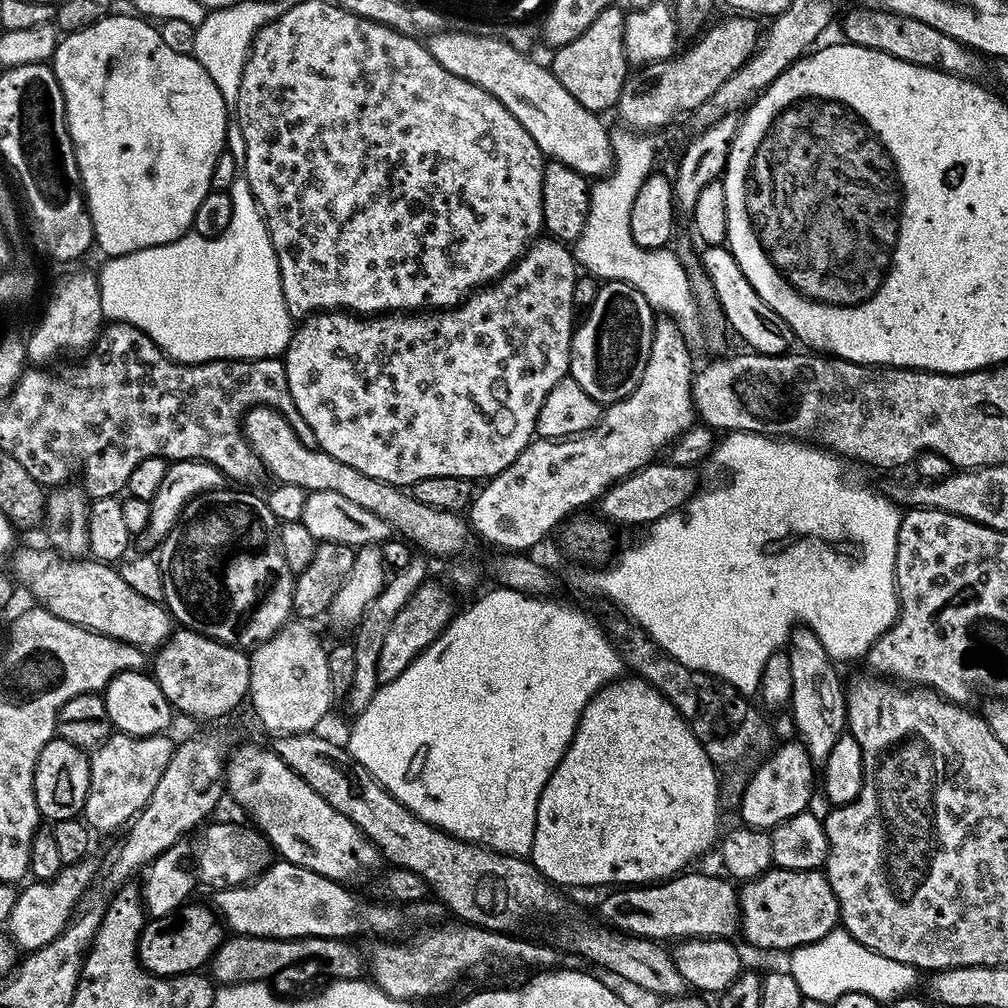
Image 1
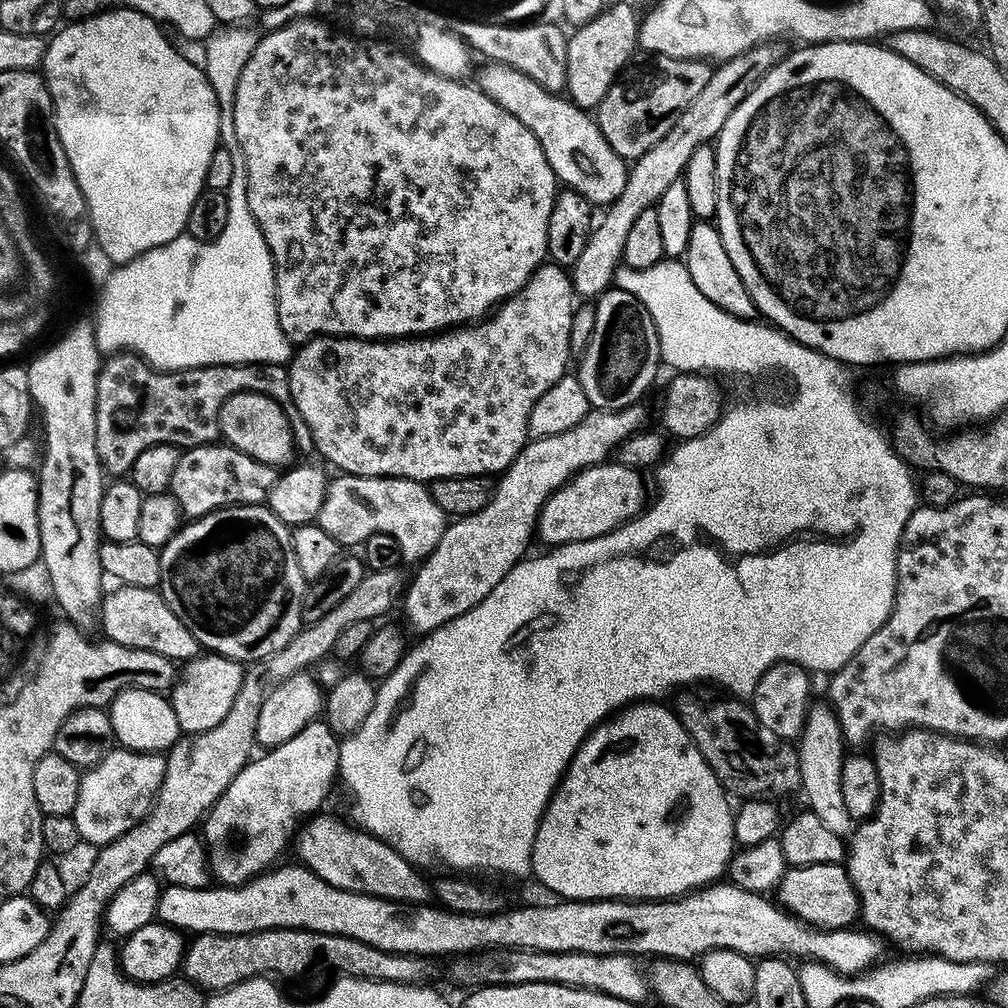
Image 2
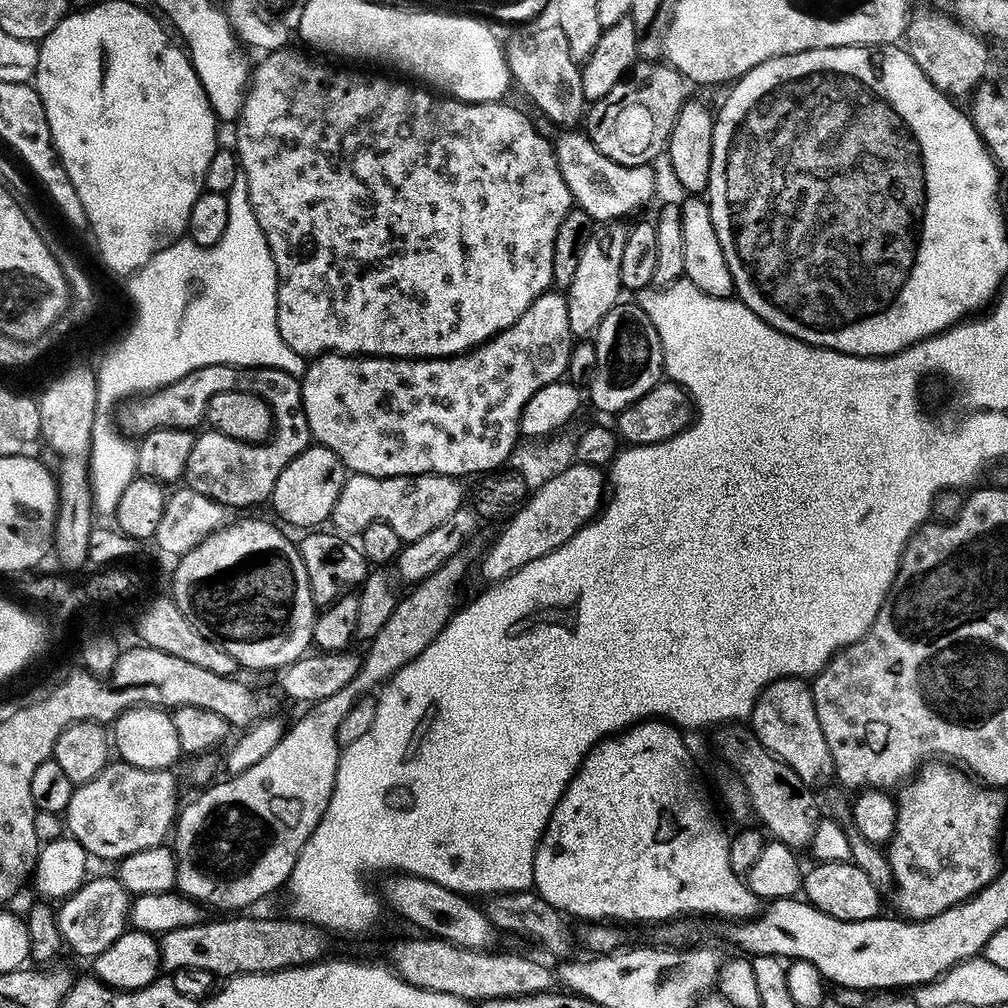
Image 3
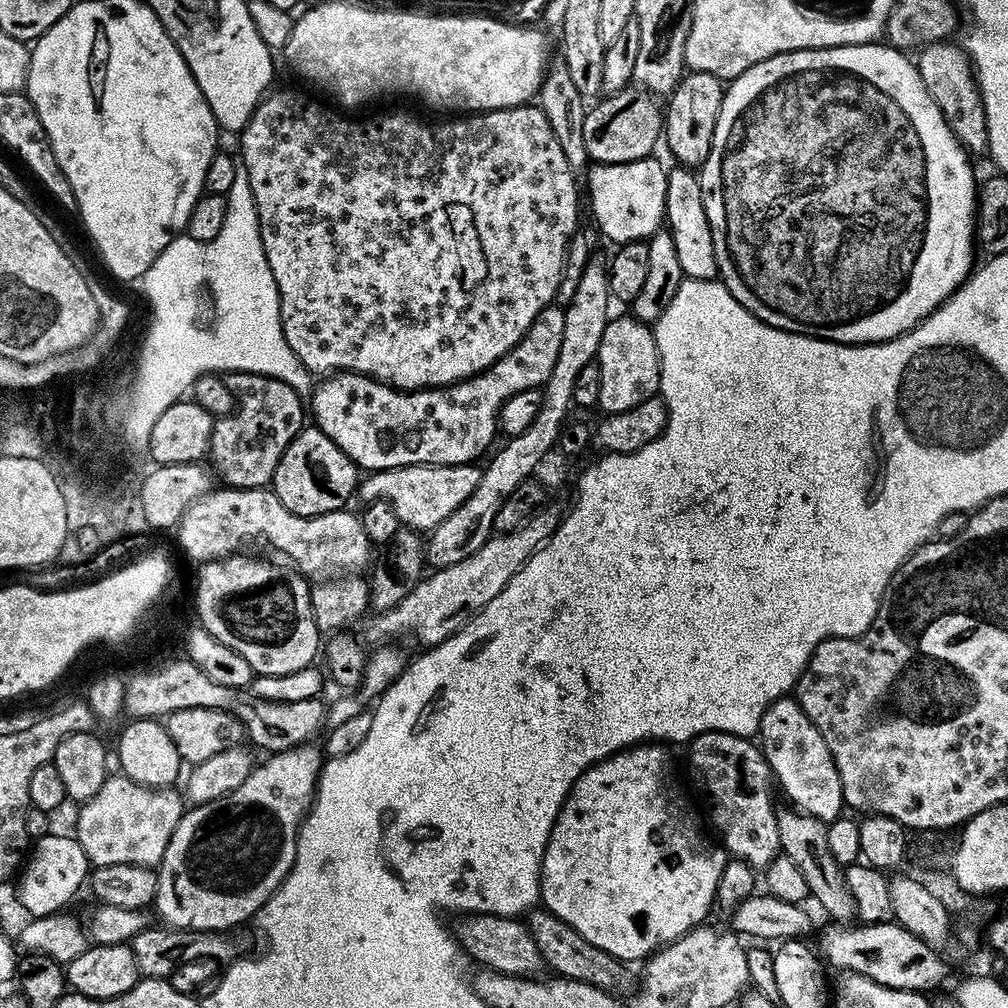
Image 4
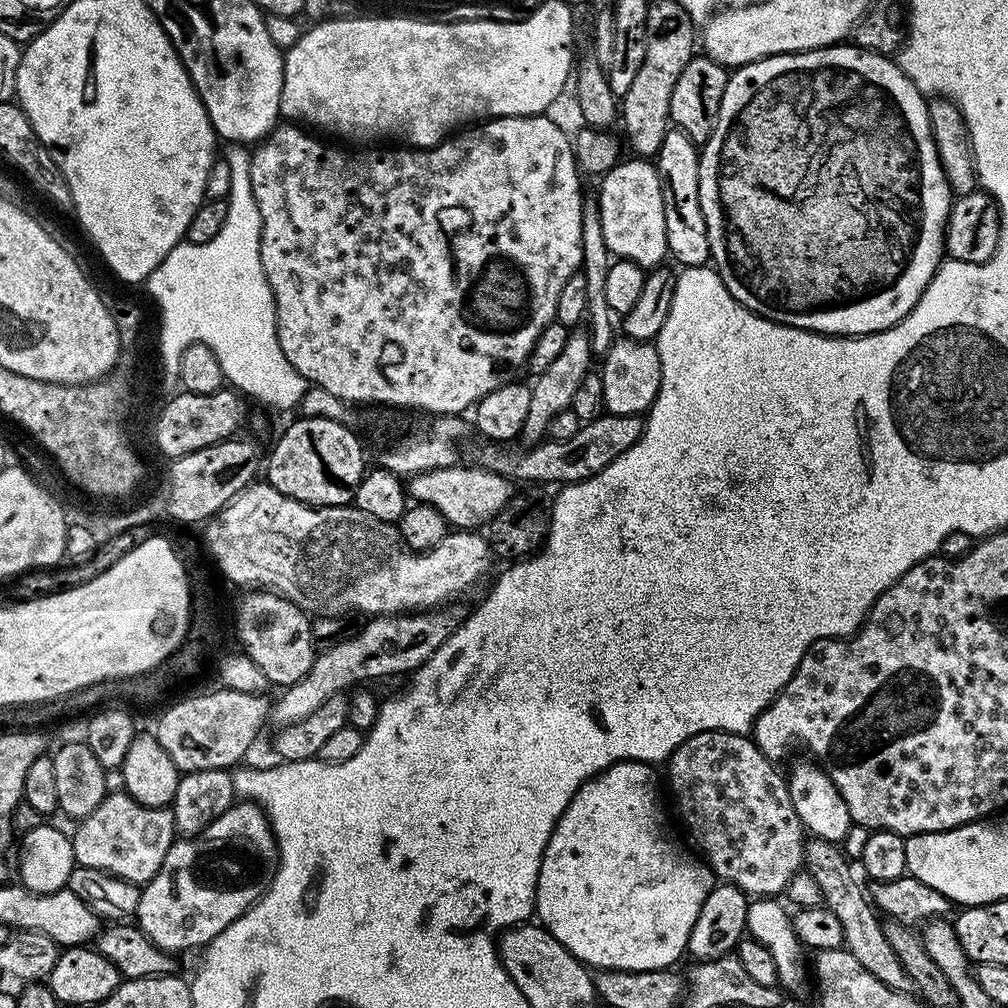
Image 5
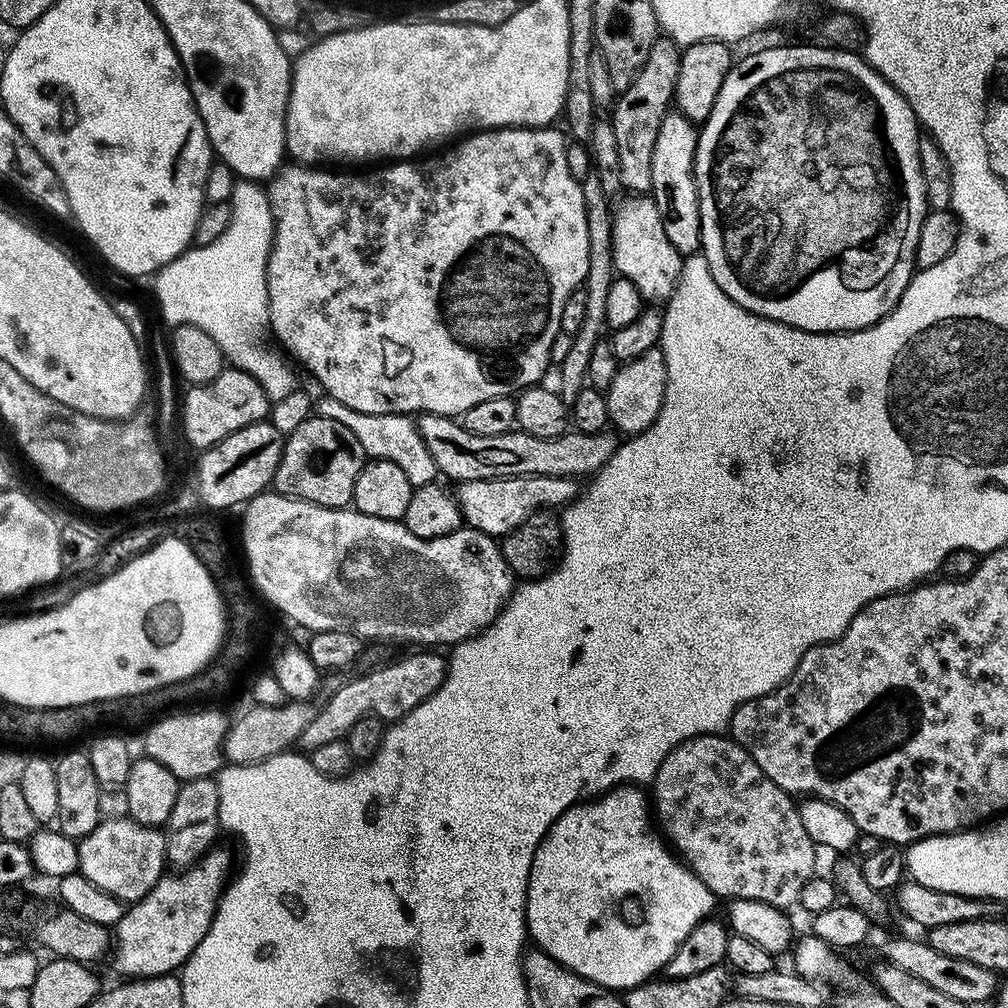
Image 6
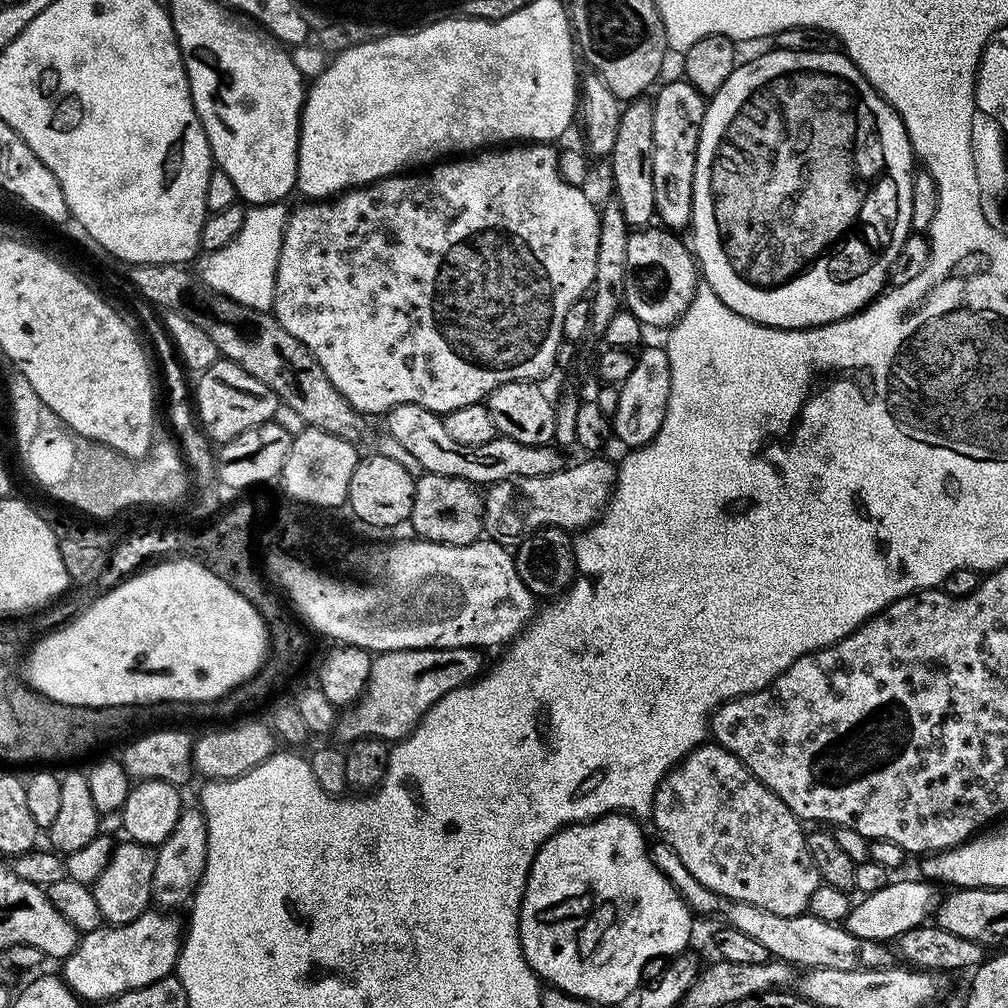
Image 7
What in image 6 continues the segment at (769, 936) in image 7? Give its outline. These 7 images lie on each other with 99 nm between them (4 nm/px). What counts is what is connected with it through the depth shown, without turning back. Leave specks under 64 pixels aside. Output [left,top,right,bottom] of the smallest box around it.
[883,937,998,1006]

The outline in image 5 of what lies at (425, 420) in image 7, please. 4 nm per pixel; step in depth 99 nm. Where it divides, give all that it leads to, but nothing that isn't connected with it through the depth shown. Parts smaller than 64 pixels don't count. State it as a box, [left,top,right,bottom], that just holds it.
[471,414,644,486]

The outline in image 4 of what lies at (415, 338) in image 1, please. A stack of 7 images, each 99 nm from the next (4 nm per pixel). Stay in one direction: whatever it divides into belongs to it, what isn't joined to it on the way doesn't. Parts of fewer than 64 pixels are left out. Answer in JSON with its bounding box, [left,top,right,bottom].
[310,306,564,473]

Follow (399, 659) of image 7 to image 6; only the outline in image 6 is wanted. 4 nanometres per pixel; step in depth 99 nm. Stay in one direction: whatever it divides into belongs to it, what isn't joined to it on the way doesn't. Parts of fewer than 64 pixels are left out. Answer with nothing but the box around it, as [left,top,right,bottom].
[298,650,448,754]

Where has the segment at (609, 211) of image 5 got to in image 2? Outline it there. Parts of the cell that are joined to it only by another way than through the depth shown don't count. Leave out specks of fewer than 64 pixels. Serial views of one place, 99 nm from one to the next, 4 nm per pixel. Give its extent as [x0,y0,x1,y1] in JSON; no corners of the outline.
[478,62,629,206]

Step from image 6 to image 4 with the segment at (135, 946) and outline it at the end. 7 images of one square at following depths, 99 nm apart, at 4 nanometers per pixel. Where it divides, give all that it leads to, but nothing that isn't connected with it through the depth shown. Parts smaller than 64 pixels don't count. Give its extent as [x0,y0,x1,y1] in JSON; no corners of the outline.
[154,742,322,932]

